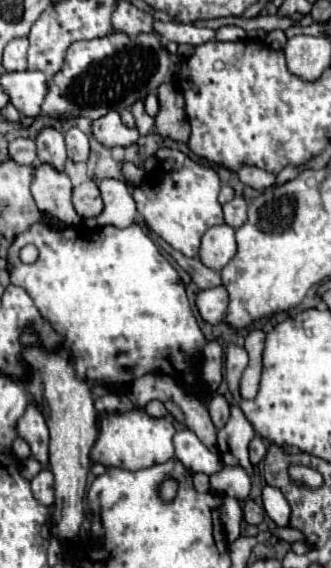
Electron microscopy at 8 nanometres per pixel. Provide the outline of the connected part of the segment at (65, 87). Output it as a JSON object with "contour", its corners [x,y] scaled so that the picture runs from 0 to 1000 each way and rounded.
{"contour":[[[332,55],[326,62],[290,65],[290,69],[272,69],[272,72],[224,72],[224,76],[199,86],[187,121],[181,121],[175,129],[163,129],[163,132],[145,139],[145,164],[139,164],[133,181],[127,181],[127,199],[145,202],[145,206],[157,206],[157,210],[169,210],[169,213],[211,213],[211,210],[236,210],[236,206],[266,206],[266,210],[284,213],[284,210],[302,210],[308,202],[320,202],[326,192],[363,199],[363,195],[375,195],[375,192],[393,192],[411,178],[435,178],[441,167],[465,164],[489,146],[514,146],[514,143],[538,132],[538,125],[544,125],[544,100],[526,97],[526,93],[514,93],[514,90],[483,76],[483,62],[477,62],[471,55],[459,55],[459,58],[423,58],[423,62],[411,62],[405,69],[399,69],[387,58],[375,58],[375,55]]]}

